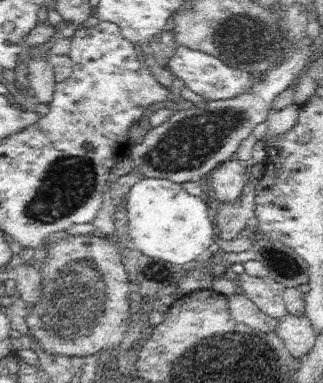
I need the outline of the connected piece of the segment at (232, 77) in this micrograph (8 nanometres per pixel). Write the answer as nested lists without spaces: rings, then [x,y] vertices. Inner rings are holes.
[[[177,44],[167,65],[168,70],[185,82],[185,86],[204,97],[204,100],[226,100],[239,94],[247,93],[252,87],[252,79],[256,77],[246,71],[234,69],[219,58],[201,50],[192,50],[188,46]]]

